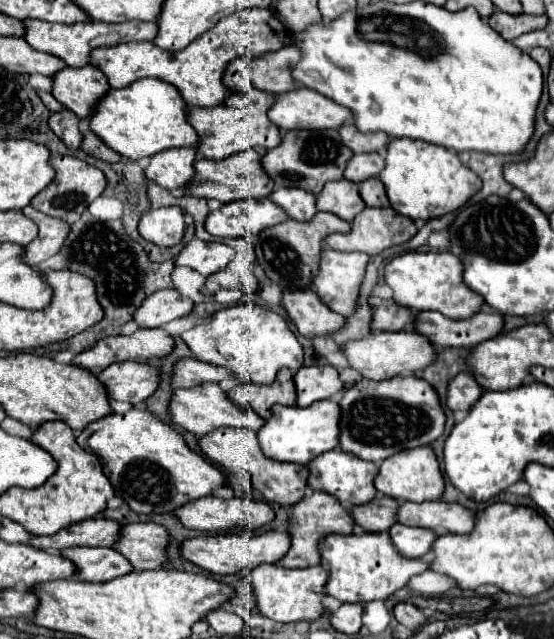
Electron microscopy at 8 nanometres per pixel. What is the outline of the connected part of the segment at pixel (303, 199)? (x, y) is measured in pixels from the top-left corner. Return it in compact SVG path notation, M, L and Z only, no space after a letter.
M284 187L270 193L270 199L284 207L288 217L296 221L310 221L316 215L316 197L304 189L298 187Z

